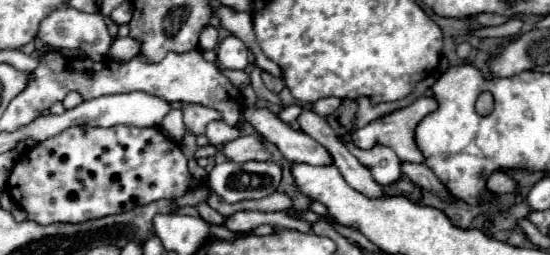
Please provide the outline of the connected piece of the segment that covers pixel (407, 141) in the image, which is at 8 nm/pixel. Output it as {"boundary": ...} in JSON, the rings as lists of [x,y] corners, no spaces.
{"boundary":[[[421,96],[421,98],[417,98],[415,102],[411,102],[407,108],[399,108],[399,110],[395,110],[395,112],[391,112],[391,114],[379,118],[379,120],[373,120],[371,124],[367,124],[367,126],[363,126],[363,128],[355,128],[355,130],[351,132],[351,140],[353,140],[353,144],[355,144],[357,148],[361,148],[361,150],[369,150],[369,148],[373,148],[375,144],[383,144],[383,146],[391,148],[391,150],[399,156],[401,162],[423,162],[423,154],[421,154],[421,150],[419,150],[417,144],[415,144],[415,134],[413,134],[413,130],[415,130],[415,126],[419,124],[419,120],[423,120],[423,118],[425,118],[427,114],[431,114],[435,108],[437,108],[435,98],[431,98],[431,96]]]}

